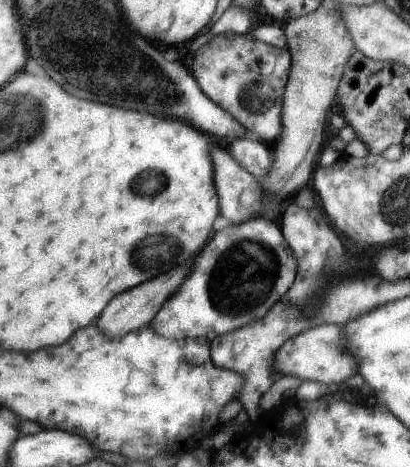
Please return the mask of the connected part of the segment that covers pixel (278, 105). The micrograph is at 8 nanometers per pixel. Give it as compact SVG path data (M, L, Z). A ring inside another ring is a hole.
M226 31L217 34L210 41L201 45L195 53L191 69L199 87L207 97L214 100L224 110L231 112L239 123L243 123L250 136L263 142L275 143L282 133L282 107L285 101L286 82L289 81L293 67L293 56L288 49L278 48L261 40L252 38L248 32L236 34ZM272 53L276 57L273 72L263 75L253 71L251 63L259 67L261 59Z

